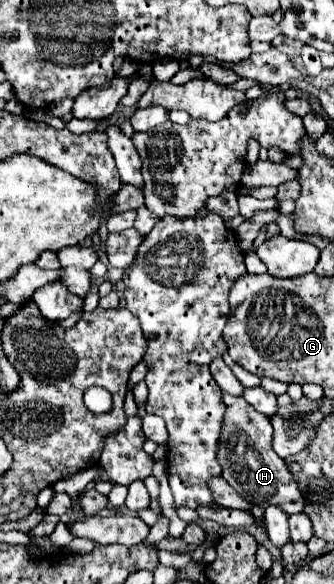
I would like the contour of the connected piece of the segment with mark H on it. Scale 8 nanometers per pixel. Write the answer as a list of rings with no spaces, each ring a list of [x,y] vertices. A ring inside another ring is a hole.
[[[222,391],[222,403],[226,405],[226,413],[216,453],[218,463],[222,467],[222,477],[252,505],[258,507],[278,505],[286,513],[302,513],[304,511],[302,491],[298,489],[298,483],[292,477],[290,469],[286,467],[284,459],[280,459],[270,445],[272,441],[270,419],[258,413],[254,407],[250,407],[244,397],[234,397]]]

